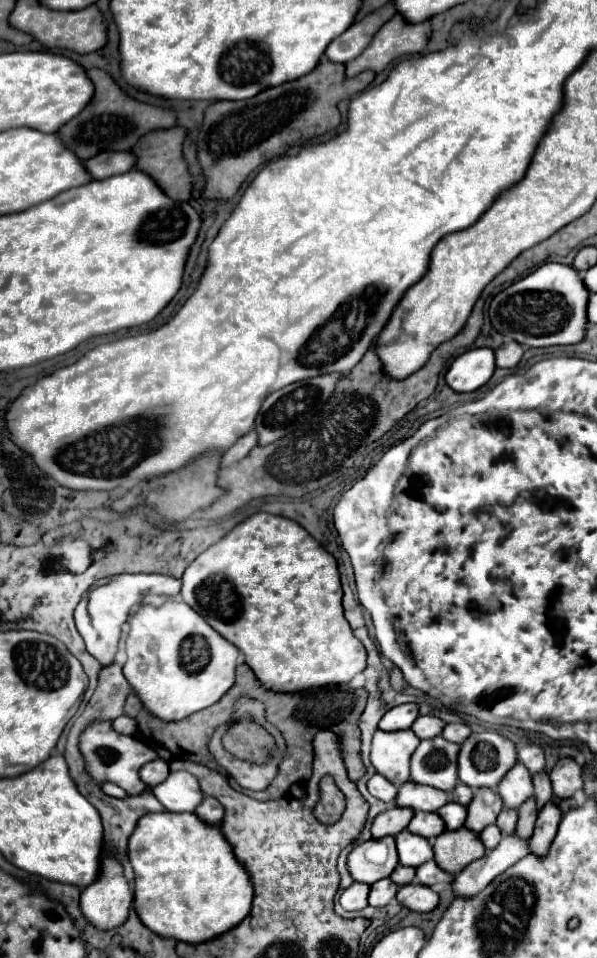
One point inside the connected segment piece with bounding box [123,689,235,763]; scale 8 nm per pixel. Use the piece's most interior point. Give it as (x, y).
(186, 740)

